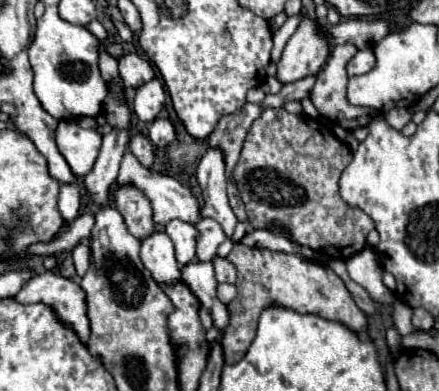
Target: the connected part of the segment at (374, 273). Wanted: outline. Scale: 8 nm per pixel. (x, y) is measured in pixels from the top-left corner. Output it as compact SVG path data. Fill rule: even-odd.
M365 248L365 250L357 252L357 254L353 254L353 258L347 258L345 264L347 264L351 280L361 284L371 294L373 300L393 304L393 294L381 282L383 268L381 268L379 258L377 258L377 254L373 250Z

